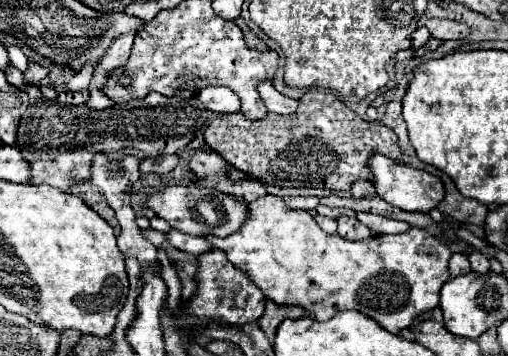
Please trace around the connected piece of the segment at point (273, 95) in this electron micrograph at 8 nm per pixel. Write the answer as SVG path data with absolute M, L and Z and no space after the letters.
M265 80L257 86L257 92L261 96L261 100L265 102L267 110L269 112L275 112L275 114L293 114L297 110L297 100L293 98L287 98L283 96L281 92L277 92L271 84L271 80Z

